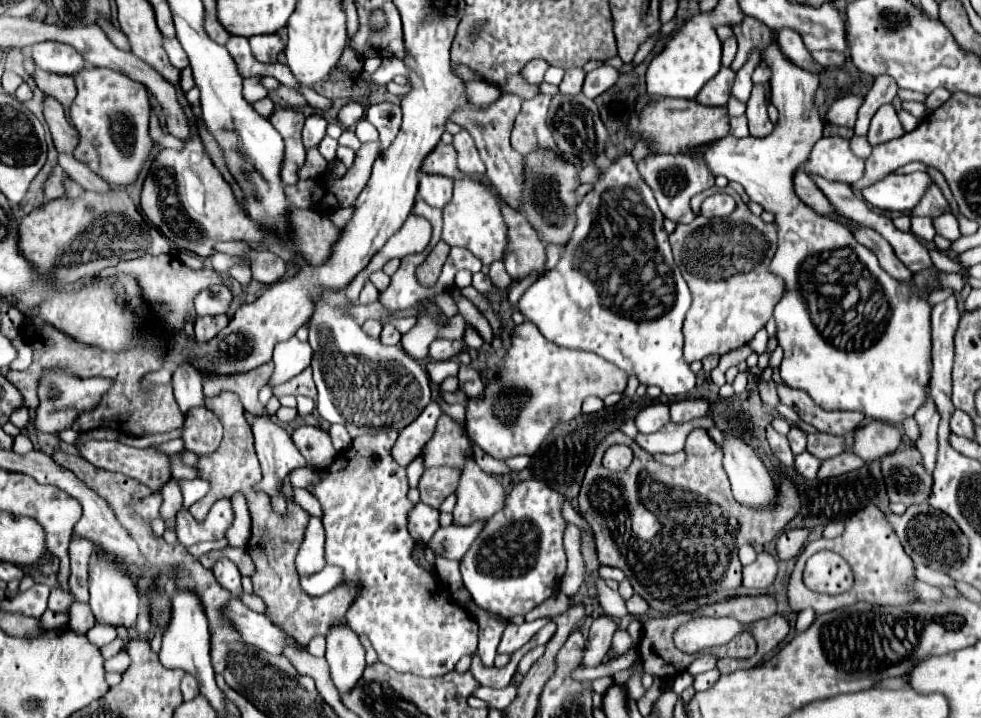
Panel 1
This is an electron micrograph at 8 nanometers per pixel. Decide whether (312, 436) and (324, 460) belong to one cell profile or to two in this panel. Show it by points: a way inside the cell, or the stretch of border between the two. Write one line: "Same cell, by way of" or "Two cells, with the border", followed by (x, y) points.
Same cell, by way of (320, 448)

